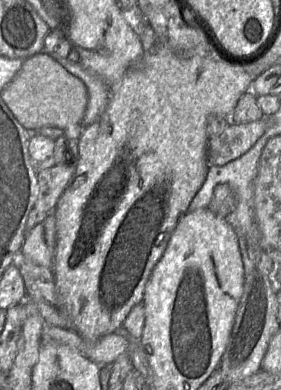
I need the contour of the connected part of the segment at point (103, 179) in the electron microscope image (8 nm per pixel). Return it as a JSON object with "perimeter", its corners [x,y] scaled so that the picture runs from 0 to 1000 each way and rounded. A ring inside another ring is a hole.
{"perimeter":[[[527,59],[495,64],[488,87],[512,126],[512,141],[470,167],[438,197],[388,228],[388,256],[363,295],[327,318],[295,326],[281,351],[278,405],[263,454],[210,505],[189,538],[199,562],[199,638],[185,697],[196,715],[210,769],[228,782],[270,849],[295,869],[331,877],[363,862],[434,844],[441,821],[463,795],[509,772],[516,733],[562,669],[584,651],[605,608],[641,559],[669,544],[694,497],[719,479],[747,426],[740,415],[740,356],[733,333],[737,300],[751,292],[797,297],[819,308],[854,249],[893,233],[897,195],[872,174],[836,172],[797,156],[744,115],[744,141],[641,146],[584,118]]]}

